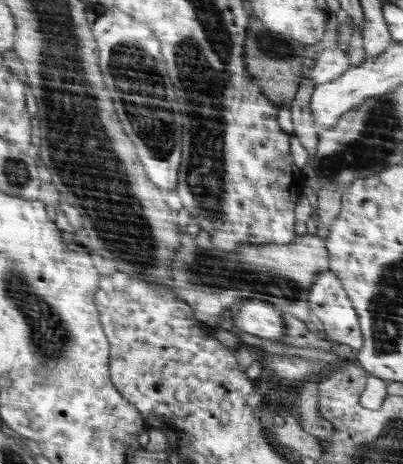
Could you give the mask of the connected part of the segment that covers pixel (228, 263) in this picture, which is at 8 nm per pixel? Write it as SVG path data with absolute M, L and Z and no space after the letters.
M184 233L184 247L180 247L180 259L172 263L176 267L176 279L174 285L180 293L180 298L189 304L195 312L195 318L200 319L200 323L210 329L217 326L217 322L225 309L228 309L234 302L260 299L279 308L280 311L291 314L298 320L306 323L310 320L311 306L309 302L311 287L314 286L315 279L323 271L330 270L331 255L327 251L324 239L317 234L304 234L296 243L289 245L252 245L244 244L236 255L226 255L222 251L222 259L214 249L206 249L206 253L196 245L196 239Z

